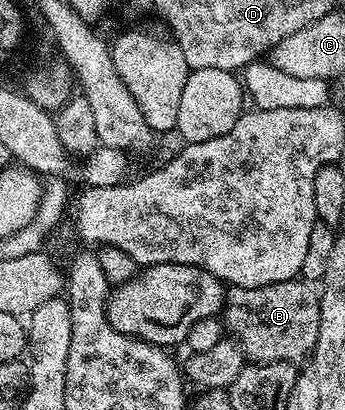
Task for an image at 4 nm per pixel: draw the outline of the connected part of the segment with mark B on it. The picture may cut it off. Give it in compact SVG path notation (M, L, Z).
M301 278L288 282L276 282L272 286L259 288L231 287L224 305L224 324L229 335L242 346L243 352L253 363L271 364L272 362L288 362L295 366L311 355L316 346L316 334L320 326L319 293L313 292L311 285Z

